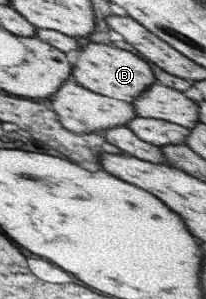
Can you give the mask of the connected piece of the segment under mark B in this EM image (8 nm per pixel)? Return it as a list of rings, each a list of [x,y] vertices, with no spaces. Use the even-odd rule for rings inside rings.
[[[87,43],[83,49],[79,49],[77,61],[73,65],[73,77],[79,81],[79,85],[83,85],[99,95],[115,97],[115,99],[127,101],[127,103],[131,103],[135,97],[139,97],[139,93],[143,93],[149,85],[155,83],[153,71],[149,69],[149,65],[143,59],[139,59],[137,55],[133,55],[129,51],[101,45],[101,43]]]

